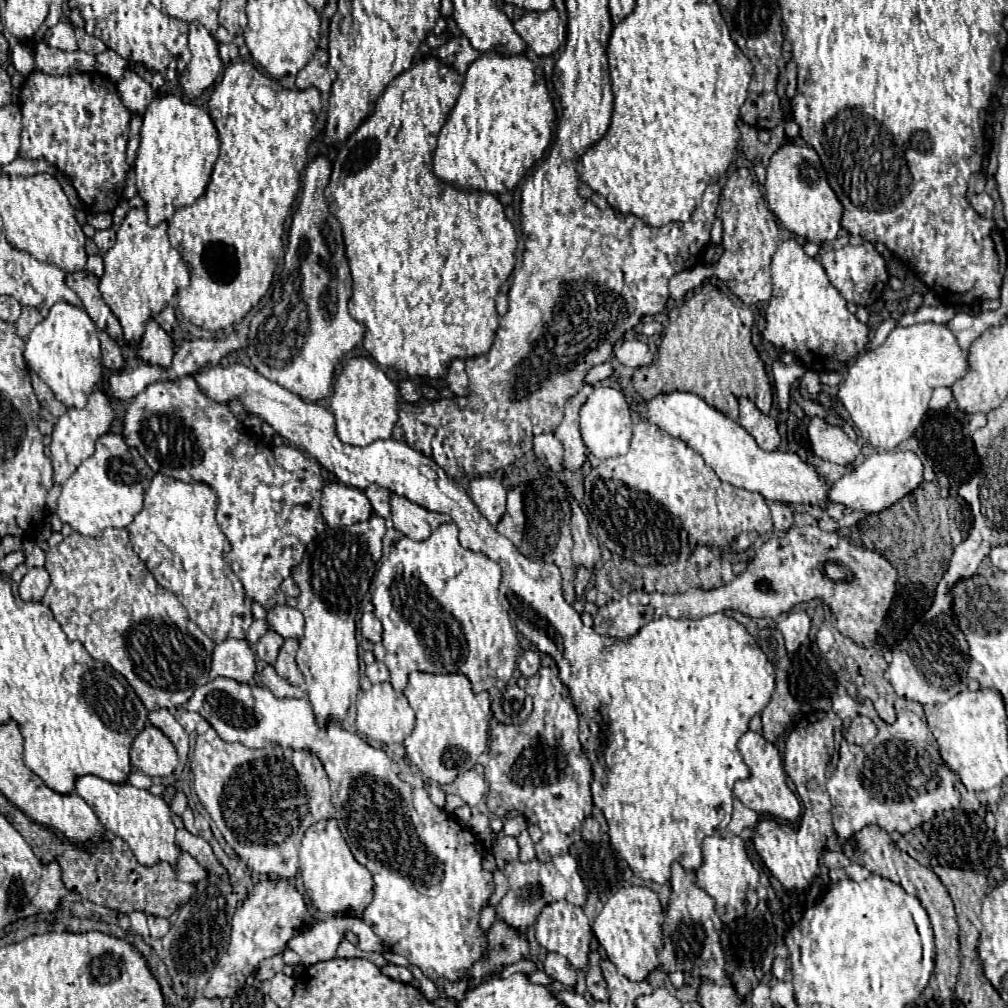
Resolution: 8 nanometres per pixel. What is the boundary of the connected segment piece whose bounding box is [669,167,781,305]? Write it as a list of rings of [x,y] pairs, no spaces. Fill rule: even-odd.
[[[747,167],[737,169],[729,175],[723,187],[723,203],[721,203],[721,221],[723,221],[723,255],[715,265],[699,264],[675,275],[669,281],[671,297],[681,303],[685,293],[699,287],[701,282],[709,278],[721,279],[731,293],[735,293],[745,305],[753,305],[759,301],[769,301],[771,297],[771,257],[781,243],[775,215],[769,211],[767,201],[761,195],[757,179],[751,175]]]

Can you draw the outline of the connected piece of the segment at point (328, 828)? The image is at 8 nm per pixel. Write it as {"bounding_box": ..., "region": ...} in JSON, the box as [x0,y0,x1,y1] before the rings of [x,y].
{"bounding_box":[299,821,373,917],"region":[[[321,821],[307,829],[299,847],[299,867],[305,891],[313,907],[327,915],[351,915],[363,917],[363,911],[373,901],[373,879],[371,873],[353,857],[347,847],[337,821]]]}

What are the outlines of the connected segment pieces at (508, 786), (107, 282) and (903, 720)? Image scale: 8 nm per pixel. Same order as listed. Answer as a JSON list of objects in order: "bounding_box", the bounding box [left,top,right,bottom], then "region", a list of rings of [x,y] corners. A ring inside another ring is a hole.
[{"bounding_box":[485,667,591,861],"region":[[[541,667],[539,673],[527,679],[525,693],[533,697],[533,713],[521,725],[503,725],[492,718],[490,723],[489,763],[485,765],[485,779],[489,781],[487,807],[497,817],[505,817],[511,809],[523,813],[529,823],[539,825],[543,831],[541,841],[535,845],[539,861],[549,861],[555,855],[565,855],[569,845],[581,839],[581,821],[591,815],[591,763],[579,743],[577,713],[569,689],[561,683],[557,667]]]},{"bounding_box":[99,209,189,343],"region":[[[131,209],[127,213],[127,217],[121,223],[121,229],[117,231],[117,241],[103,255],[103,261],[105,261],[105,273],[99,281],[99,291],[103,295],[103,301],[111,307],[111,311],[119,319],[119,323],[123,327],[123,337],[127,343],[137,343],[145,333],[147,321],[155,319],[169,305],[169,301],[173,301],[177,291],[189,285],[189,269],[185,267],[183,259],[179,257],[179,253],[171,247],[171,243],[167,239],[167,223],[149,227],[145,209]]]},{"bounding_box":[827,695,961,839],"region":[[[845,695],[833,697],[833,711],[841,717],[843,709],[853,709],[853,713],[865,713],[873,719],[879,733],[877,737],[859,747],[851,743],[841,743],[839,763],[827,781],[827,791],[831,795],[831,815],[835,833],[841,839],[851,837],[865,825],[879,825],[887,833],[907,833],[943,811],[957,809],[961,795],[955,789],[955,777],[941,759],[935,739],[929,731],[923,707],[920,703],[904,703],[897,695],[894,701],[896,721],[887,725],[873,709],[873,703],[865,699],[863,703]]]}]

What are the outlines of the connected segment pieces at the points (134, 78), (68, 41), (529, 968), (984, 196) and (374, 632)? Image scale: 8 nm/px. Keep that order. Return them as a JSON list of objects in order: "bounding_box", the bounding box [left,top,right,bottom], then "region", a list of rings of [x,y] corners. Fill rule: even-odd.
[{"bounding_box":[117,71,153,115],"region":[[[127,71],[127,77],[117,83],[121,101],[133,115],[143,115],[147,109],[147,103],[153,99],[153,89],[151,85],[141,79],[135,71]]]},{"bounding_box":[45,21,77,51],"region":[[[59,21],[55,27],[51,27],[45,33],[45,41],[61,51],[77,51],[77,39],[75,39],[75,31],[71,27],[71,23],[67,21]]]},{"bounding_box":[498,959,537,978],"region":[[[522,959],[519,962],[509,965],[507,967],[505,967],[499,974],[498,976],[501,978],[507,978],[509,976],[511,976],[514,973],[525,973],[525,974],[531,974],[534,971],[537,970],[536,965],[531,962],[528,959]]]},{"bounding_box":[971,193,993,217],"region":[[[977,193],[977,195],[973,195],[971,197],[971,207],[979,213],[979,215],[985,215],[985,217],[991,217],[991,213],[993,213],[993,199],[989,197],[989,193]]]},{"bounding_box":[361,613,381,643],"region":[[[365,613],[361,617],[361,633],[371,643],[379,643],[381,641],[381,623],[373,613]]]}]

